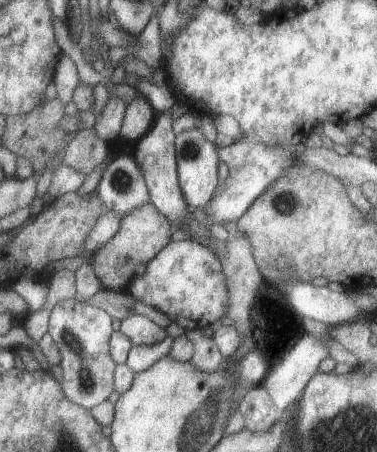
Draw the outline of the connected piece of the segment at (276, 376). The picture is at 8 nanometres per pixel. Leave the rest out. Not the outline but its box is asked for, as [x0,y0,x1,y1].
[262,335,330,411]

